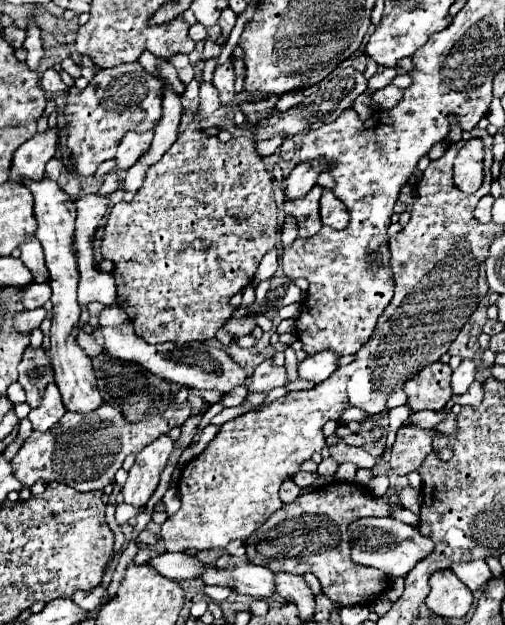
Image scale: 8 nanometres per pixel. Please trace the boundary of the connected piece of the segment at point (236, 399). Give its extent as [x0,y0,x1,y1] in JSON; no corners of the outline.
[220,386,248,408]

